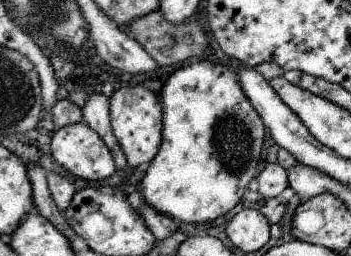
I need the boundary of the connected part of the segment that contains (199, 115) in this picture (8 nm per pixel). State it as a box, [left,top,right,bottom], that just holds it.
[138,60,268,223]

